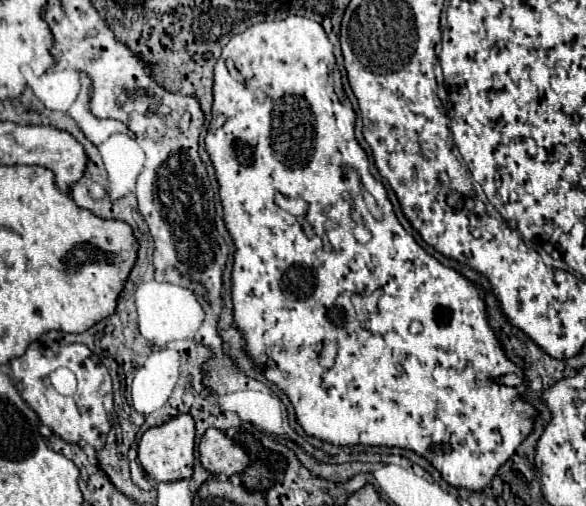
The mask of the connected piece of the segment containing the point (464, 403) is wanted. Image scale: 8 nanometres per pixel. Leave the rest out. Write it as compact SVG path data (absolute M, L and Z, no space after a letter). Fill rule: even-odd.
M288 16L286 20L276 22L260 22L246 32L236 34L222 50L222 56L218 58L214 66L214 106L212 106L212 120L206 134L206 150L210 154L210 160L216 168L218 184L220 184L220 198L224 206L224 220L230 236L236 244L234 254L234 270L232 270L232 302L234 302L234 326L244 332L246 338L246 350L250 352L254 364L264 370L264 376L282 388L286 396L290 398L296 420L304 428L306 434L338 444L338 446L354 446L354 444L368 444L368 446L398 446L414 450L416 454L430 460L442 474L442 478L456 488L468 488L468 490L482 490L492 476L498 472L498 468L514 454L514 450L522 444L522 440L534 430L534 418L538 416L538 410L534 404L526 400L526 386L506 386L502 384L502 378L506 374L516 372L516 364L508 360L506 352L502 352L502 342L496 338L484 304L484 290L480 284L468 280L454 268L448 268L440 264L434 256L430 256L398 222L394 208L388 200L388 192L382 182L378 182L370 174L370 164L364 148L358 144L354 136L354 122L356 112L352 108L352 102L346 98L342 88L342 76L336 66L334 58L334 46L328 40L324 28L310 18L304 16ZM342 192L350 194L350 200L344 202ZM276 194L284 194L290 198L304 198L308 202L308 220L314 226L314 238L308 238L302 230L300 222L284 212L276 202ZM364 194L372 194L376 200L376 206L380 210L380 216L374 216L366 202ZM350 210L360 210L366 226L372 232L372 240L366 244L356 242L352 230L354 222L350 218ZM324 342L336 342L336 364L332 370L326 370L320 364L320 350Z

